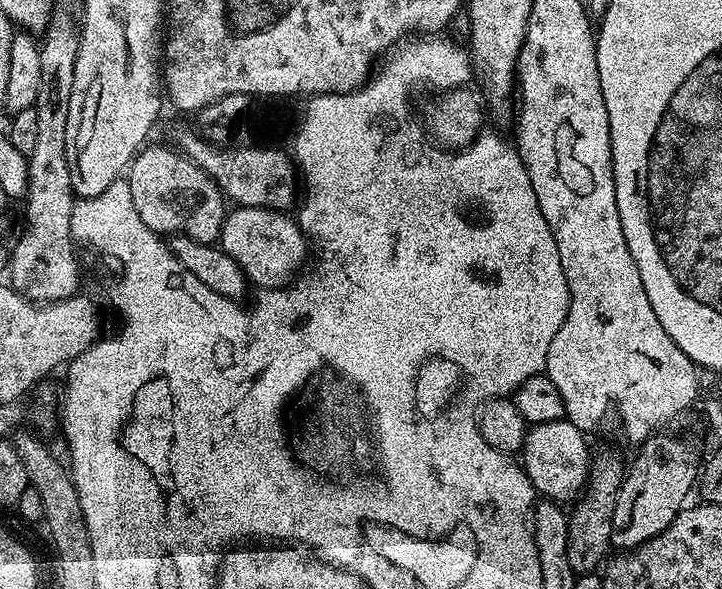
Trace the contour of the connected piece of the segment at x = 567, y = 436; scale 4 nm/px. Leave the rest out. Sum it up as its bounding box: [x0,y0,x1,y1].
[522,418,590,502]

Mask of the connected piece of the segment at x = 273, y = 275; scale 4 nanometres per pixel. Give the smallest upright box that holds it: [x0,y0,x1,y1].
[218,207,310,290]

